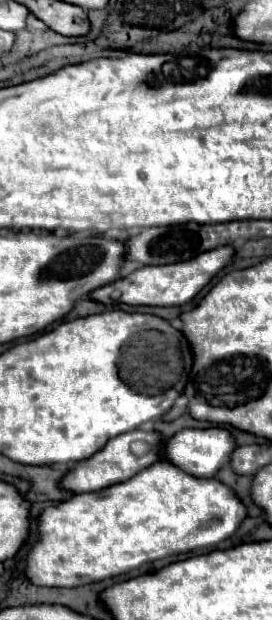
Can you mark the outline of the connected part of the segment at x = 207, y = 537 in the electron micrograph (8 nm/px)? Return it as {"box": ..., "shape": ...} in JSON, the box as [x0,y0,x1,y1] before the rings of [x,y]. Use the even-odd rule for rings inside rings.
{"box":[27,460,247,586],"shape":[[[163,460],[163,462],[157,462],[155,466],[151,466],[149,470],[141,470],[139,474],[135,474],[135,478],[127,480],[127,482],[121,482],[121,484],[113,484],[109,488],[103,488],[103,490],[97,490],[97,492],[85,492],[85,494],[77,494],[65,502],[61,502],[59,506],[49,506],[45,508],[45,512],[41,514],[41,522],[39,522],[39,528],[41,528],[41,540],[37,542],[37,546],[31,550],[29,558],[27,558],[27,576],[33,584],[37,586],[81,586],[81,584],[89,584],[89,582],[99,582],[99,580],[107,580],[107,578],[115,578],[115,576],[121,576],[129,570],[135,570],[147,562],[155,562],[159,558],[167,558],[167,556],[177,556],[177,554],[187,554],[187,552],[193,552],[193,550],[199,550],[199,548],[209,548],[209,546],[217,546],[219,542],[231,538],[243,524],[243,520],[247,518],[247,508],[245,504],[237,498],[235,490],[215,478],[197,478],[197,476],[191,476],[187,472],[183,472],[179,466],[175,466],[173,462],[169,460]]]}

